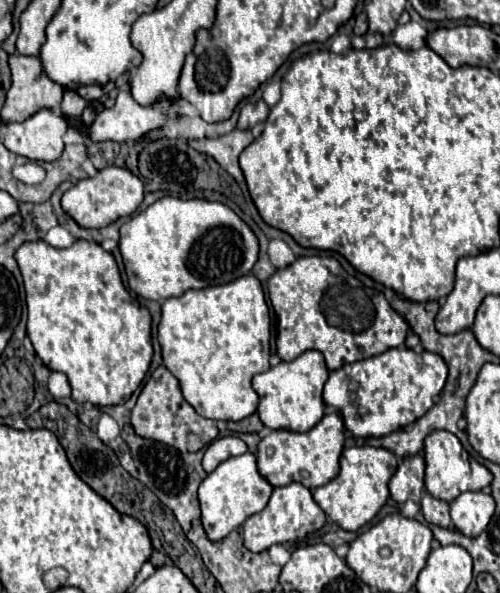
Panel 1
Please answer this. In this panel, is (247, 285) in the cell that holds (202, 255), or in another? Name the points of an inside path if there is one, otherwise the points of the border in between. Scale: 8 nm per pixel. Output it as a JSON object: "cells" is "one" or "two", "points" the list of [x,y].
{"cells":"two","points":[[168,298],[182,296],[189,289],[202,289],[208,286],[228,284],[228,282],[233,282],[242,276],[246,276],[246,274],[252,273]]}

